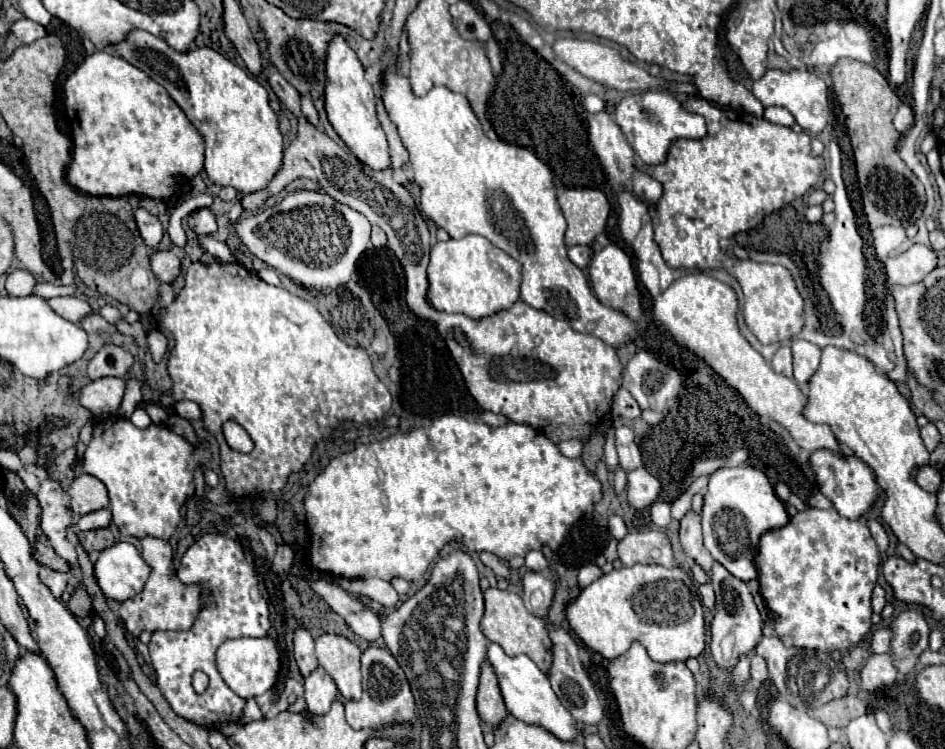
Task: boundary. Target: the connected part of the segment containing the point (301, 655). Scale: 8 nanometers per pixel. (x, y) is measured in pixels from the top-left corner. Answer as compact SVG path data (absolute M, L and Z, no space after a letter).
M306 628L294 630L294 658L302 676L308 676L308 672L312 672L312 668L318 666L314 652L314 638Z

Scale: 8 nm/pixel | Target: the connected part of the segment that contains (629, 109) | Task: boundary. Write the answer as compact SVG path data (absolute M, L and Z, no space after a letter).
M646 90L622 98L614 112L616 124L622 128L628 144L640 156L644 164L660 164L668 152L668 146L678 138L704 138L706 124L700 114L686 112L680 102L668 90Z

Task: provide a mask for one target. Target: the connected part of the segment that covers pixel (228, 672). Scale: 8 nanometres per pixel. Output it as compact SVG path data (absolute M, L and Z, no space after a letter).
M270 636L262 638L236 638L224 642L216 652L218 672L222 674L224 682L242 698L254 698L270 690L280 672L280 650Z

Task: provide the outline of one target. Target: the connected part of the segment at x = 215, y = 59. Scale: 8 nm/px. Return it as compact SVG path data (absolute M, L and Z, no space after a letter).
M146 30L128 32L126 38L112 44L110 50L116 56L130 62L132 66L144 70L158 84L162 84L168 90L168 94L176 100L176 104L182 108L182 112L190 118L190 122L200 130L200 134L206 140L204 170L208 172L214 184L232 186L242 194L250 194L268 186L268 182L282 166L282 134L278 130L278 116L268 104L268 92L254 76L250 76L246 70L242 70L226 56L208 46L196 46L188 52L178 52L172 46L168 46L162 38Z

